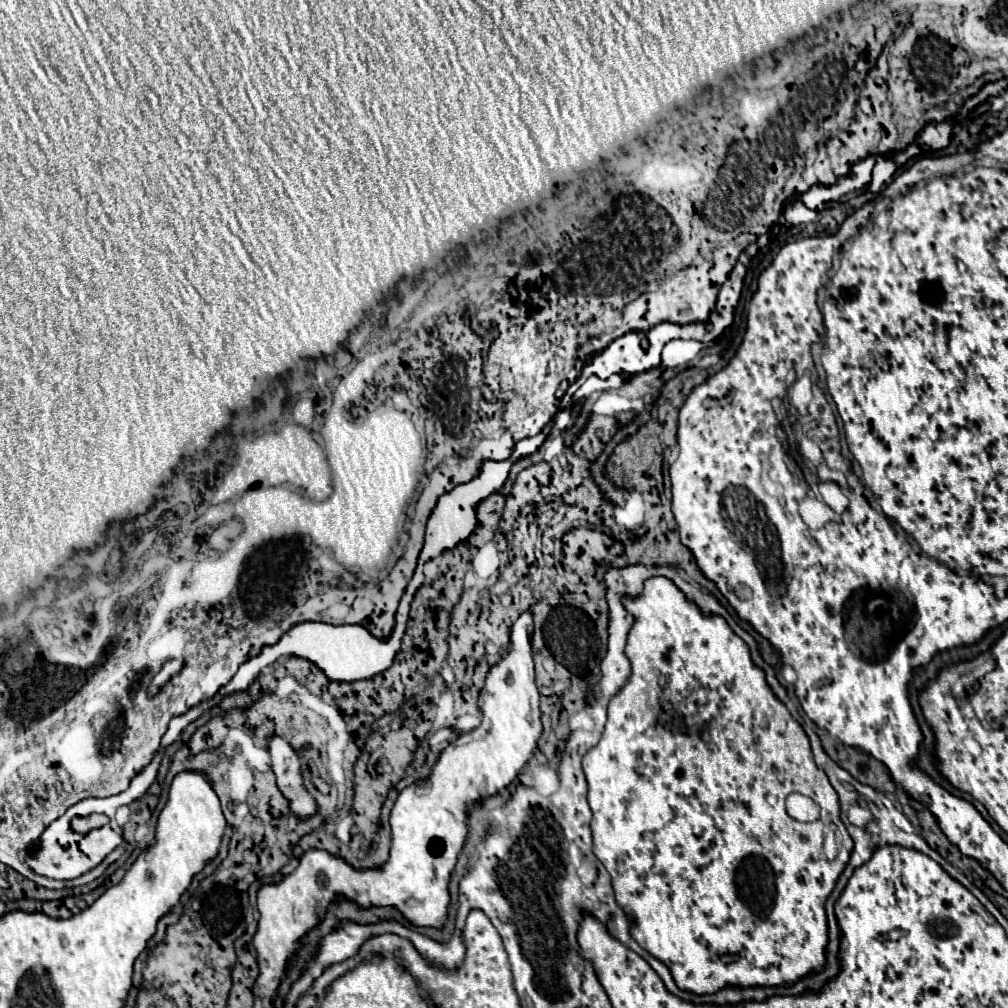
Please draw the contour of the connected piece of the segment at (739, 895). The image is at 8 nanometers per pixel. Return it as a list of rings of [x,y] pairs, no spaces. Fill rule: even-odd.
[[[649,577],[643,583],[643,591],[637,597],[621,595],[621,605],[633,615],[633,625],[627,637],[625,655],[631,661],[631,675],[627,683],[611,697],[605,731],[595,747],[591,747],[583,757],[583,773],[587,775],[589,793],[587,801],[593,811],[591,831],[593,831],[593,853],[605,865],[611,875],[615,901],[631,917],[631,937],[647,949],[653,957],[663,961],[677,987],[697,995],[713,995],[725,987],[791,987],[801,977],[819,973],[825,969],[827,957],[825,947],[829,943],[827,935],[827,915],[825,901],[831,895],[839,875],[843,873],[849,855],[853,851],[853,841],[839,819],[839,799],[835,789],[829,785],[823,771],[813,761],[809,737],[803,727],[791,717],[789,709],[773,695],[765,681],[765,671],[757,667],[751,659],[747,643],[733,633],[721,615],[703,615],[701,609],[685,597],[685,593],[667,577]],[[659,711],[667,715],[679,711],[691,725],[705,725],[705,733],[669,733],[657,725]],[[789,793],[803,793],[821,807],[821,815],[829,817],[837,825],[839,853],[837,859],[829,861],[823,855],[823,819],[815,823],[799,823],[785,811],[785,799]]]

